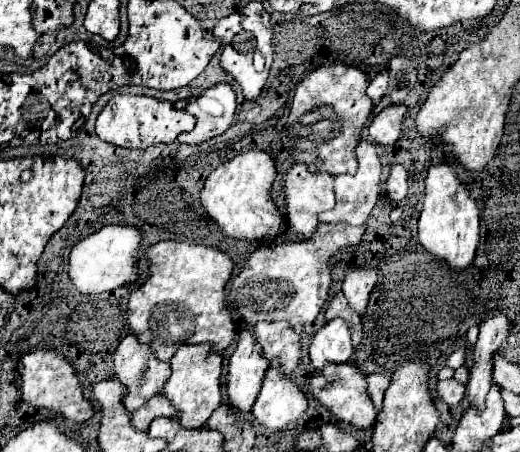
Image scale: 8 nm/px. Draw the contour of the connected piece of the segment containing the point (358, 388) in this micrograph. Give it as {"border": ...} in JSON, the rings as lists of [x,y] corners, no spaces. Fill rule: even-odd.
{"border":[[[328,364],[324,372],[314,372],[308,376],[308,384],[312,386],[312,394],[320,400],[328,410],[332,410],[342,422],[352,424],[354,428],[370,428],[376,422],[376,408],[366,392],[366,376],[352,364]]]}

